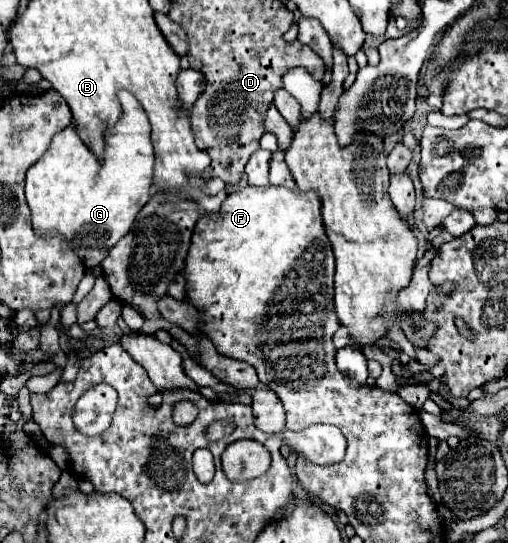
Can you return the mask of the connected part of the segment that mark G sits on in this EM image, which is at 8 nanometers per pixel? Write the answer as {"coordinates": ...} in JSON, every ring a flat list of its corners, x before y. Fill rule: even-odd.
{"coordinates":[[121,94,121,108,123,108,123,114,121,114,121,122,117,122,115,126,111,126,111,130,109,132,105,132,105,158,103,160,99,160,87,146,85,146,85,142,81,140,81,136,79,136,79,132,77,132,77,128,75,128,75,124,71,124,71,126,67,126,65,130,61,130,61,132,57,132,55,136,53,136,53,140,51,140,51,144,49,144,49,148,45,150,45,154,27,170,27,182,25,182,25,196,27,196,27,202,29,202,29,208,31,208,31,214,33,214,33,228,35,228,35,232,39,232,39,234,45,234,45,232,53,232,53,230,57,230,57,232,61,232,69,242,71,242,71,246,75,248,75,252,77,252,77,256,83,260,83,264,87,266,87,268,95,268,95,266,99,266,103,260,105,260,105,256,109,254,109,250,129,232,129,228,131,228,131,224,133,224,133,220,135,220,135,216,137,216,137,212,149,202,149,198,151,198,151,188,153,188,153,146,151,146,151,124,149,124,149,120,147,120,147,114,145,114,145,110,143,110,143,106,139,104,139,100,133,96,133,94]]}

